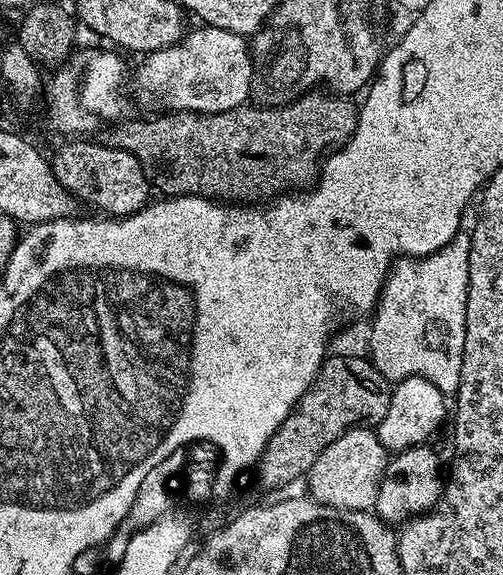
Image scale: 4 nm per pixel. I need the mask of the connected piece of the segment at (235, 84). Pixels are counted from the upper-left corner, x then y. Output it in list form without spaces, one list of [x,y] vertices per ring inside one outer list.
[[[199,26],[199,29],[186,33],[178,44],[163,47],[148,53],[137,70],[137,84],[149,95],[161,100],[170,111],[224,113],[225,110],[239,108],[250,97],[254,64],[246,37],[221,30],[219,27]]]

